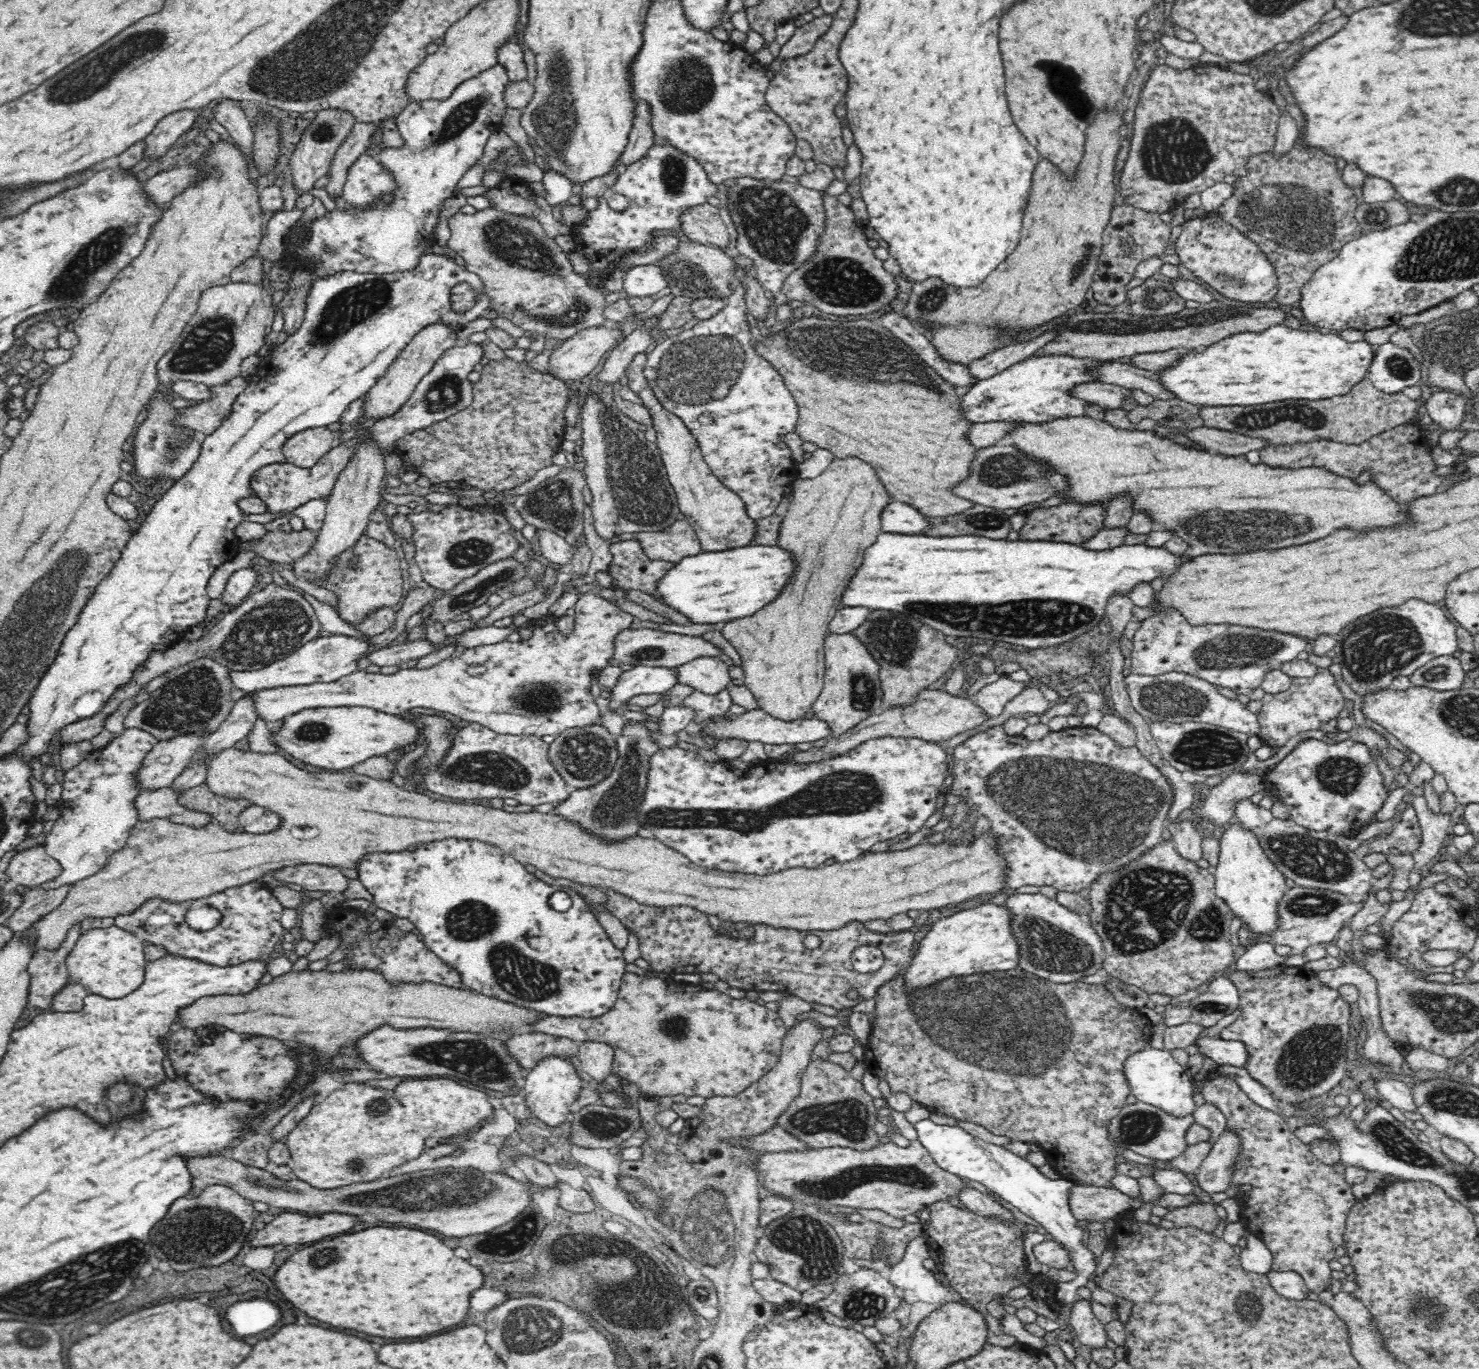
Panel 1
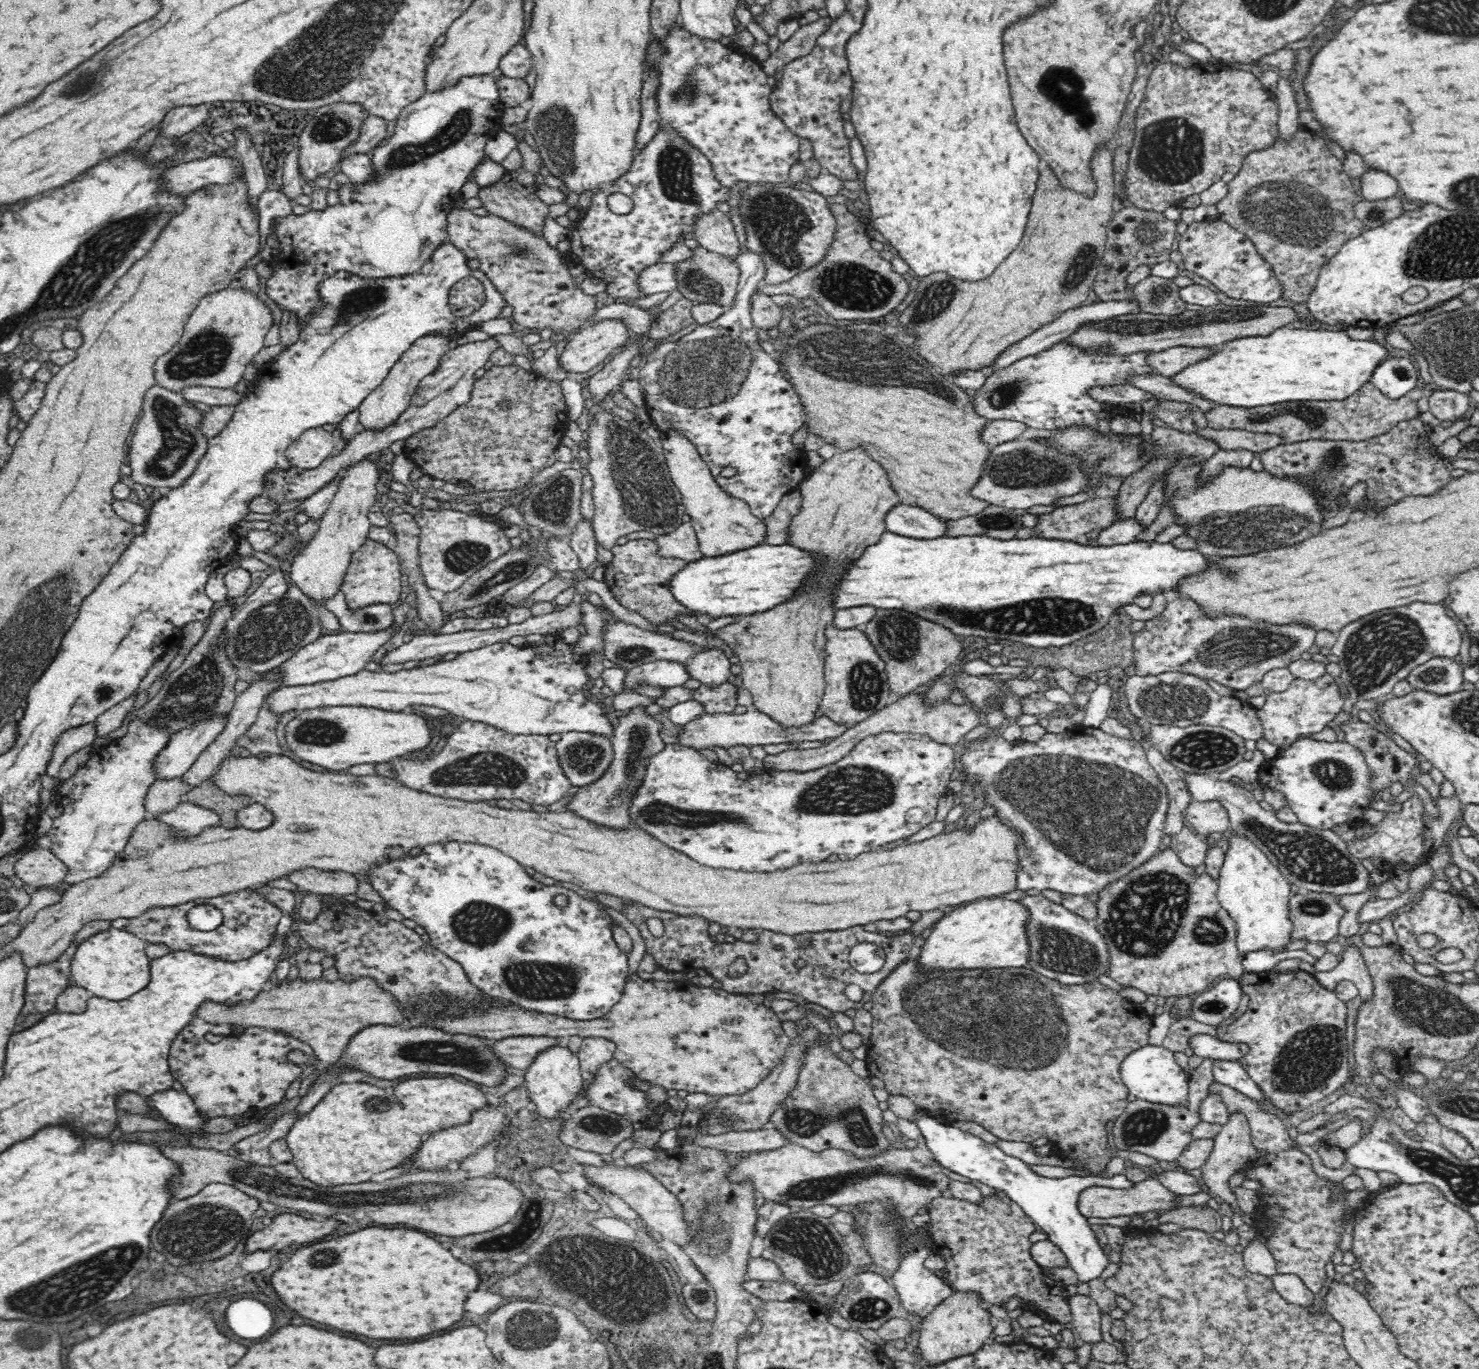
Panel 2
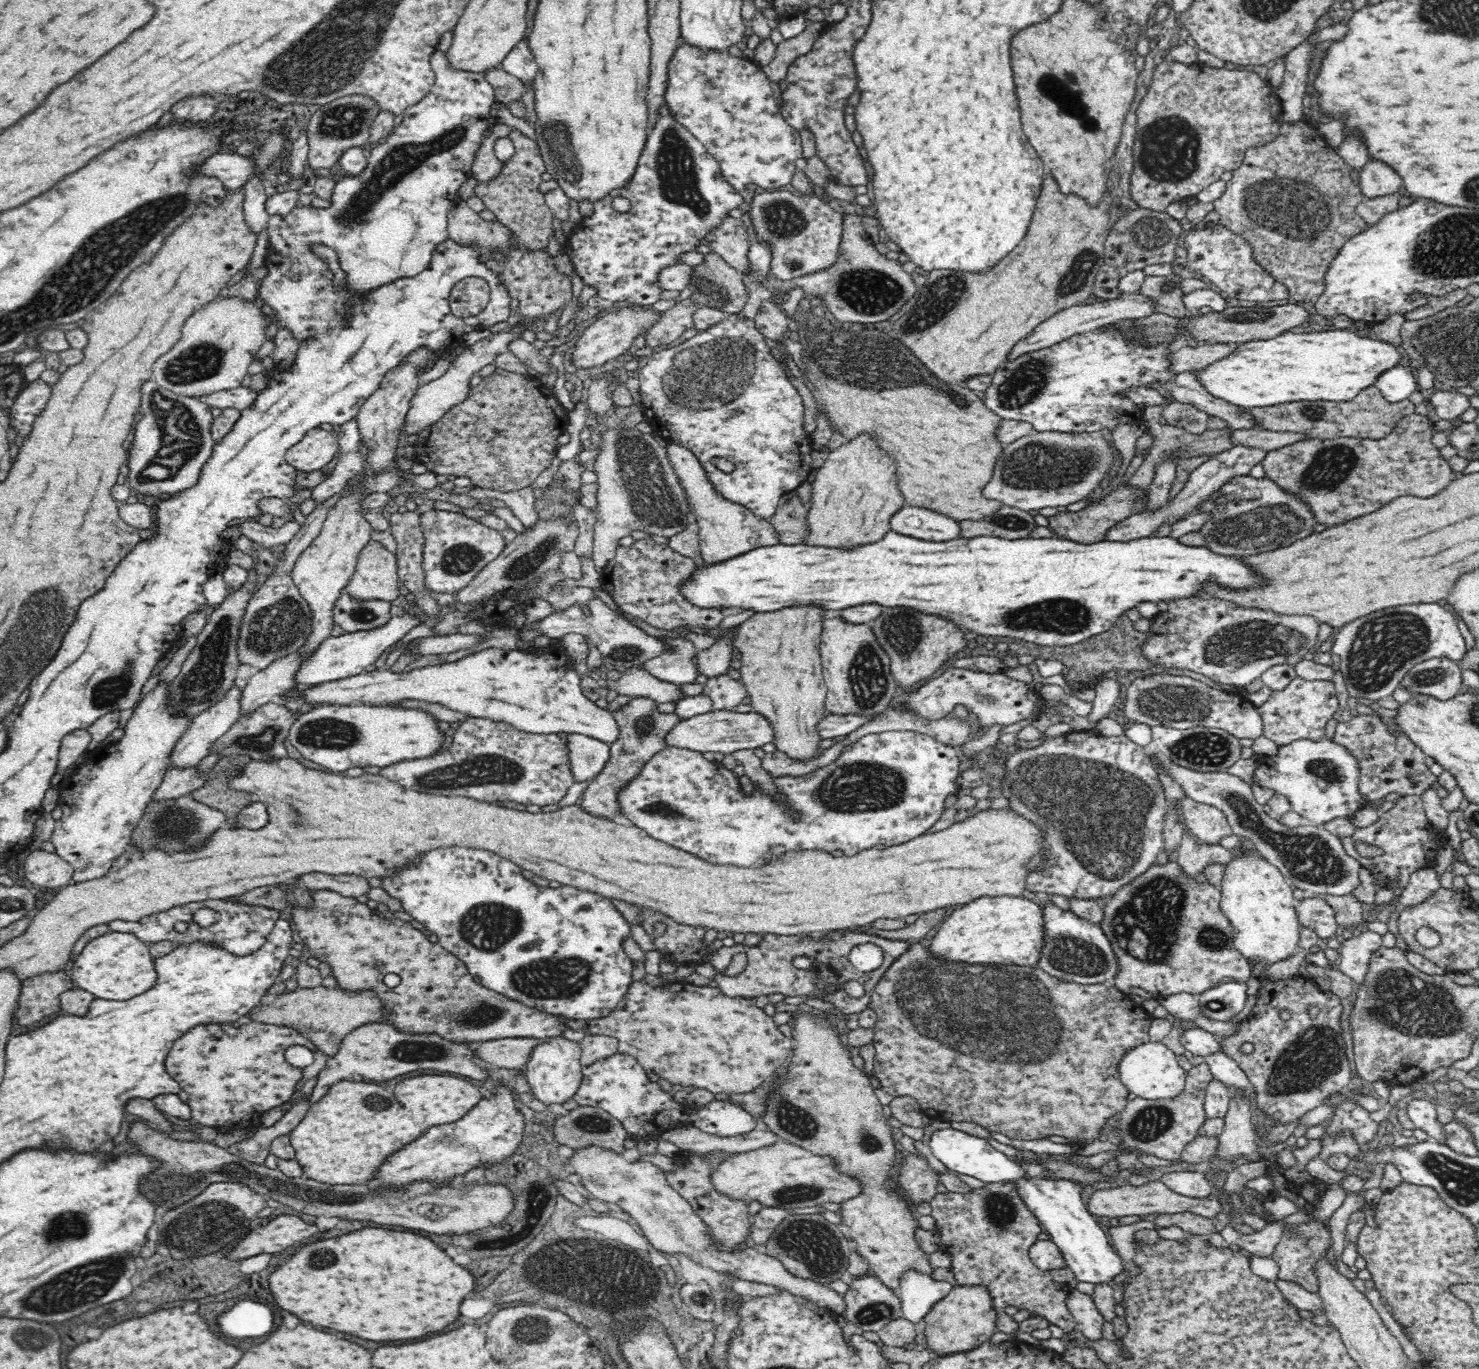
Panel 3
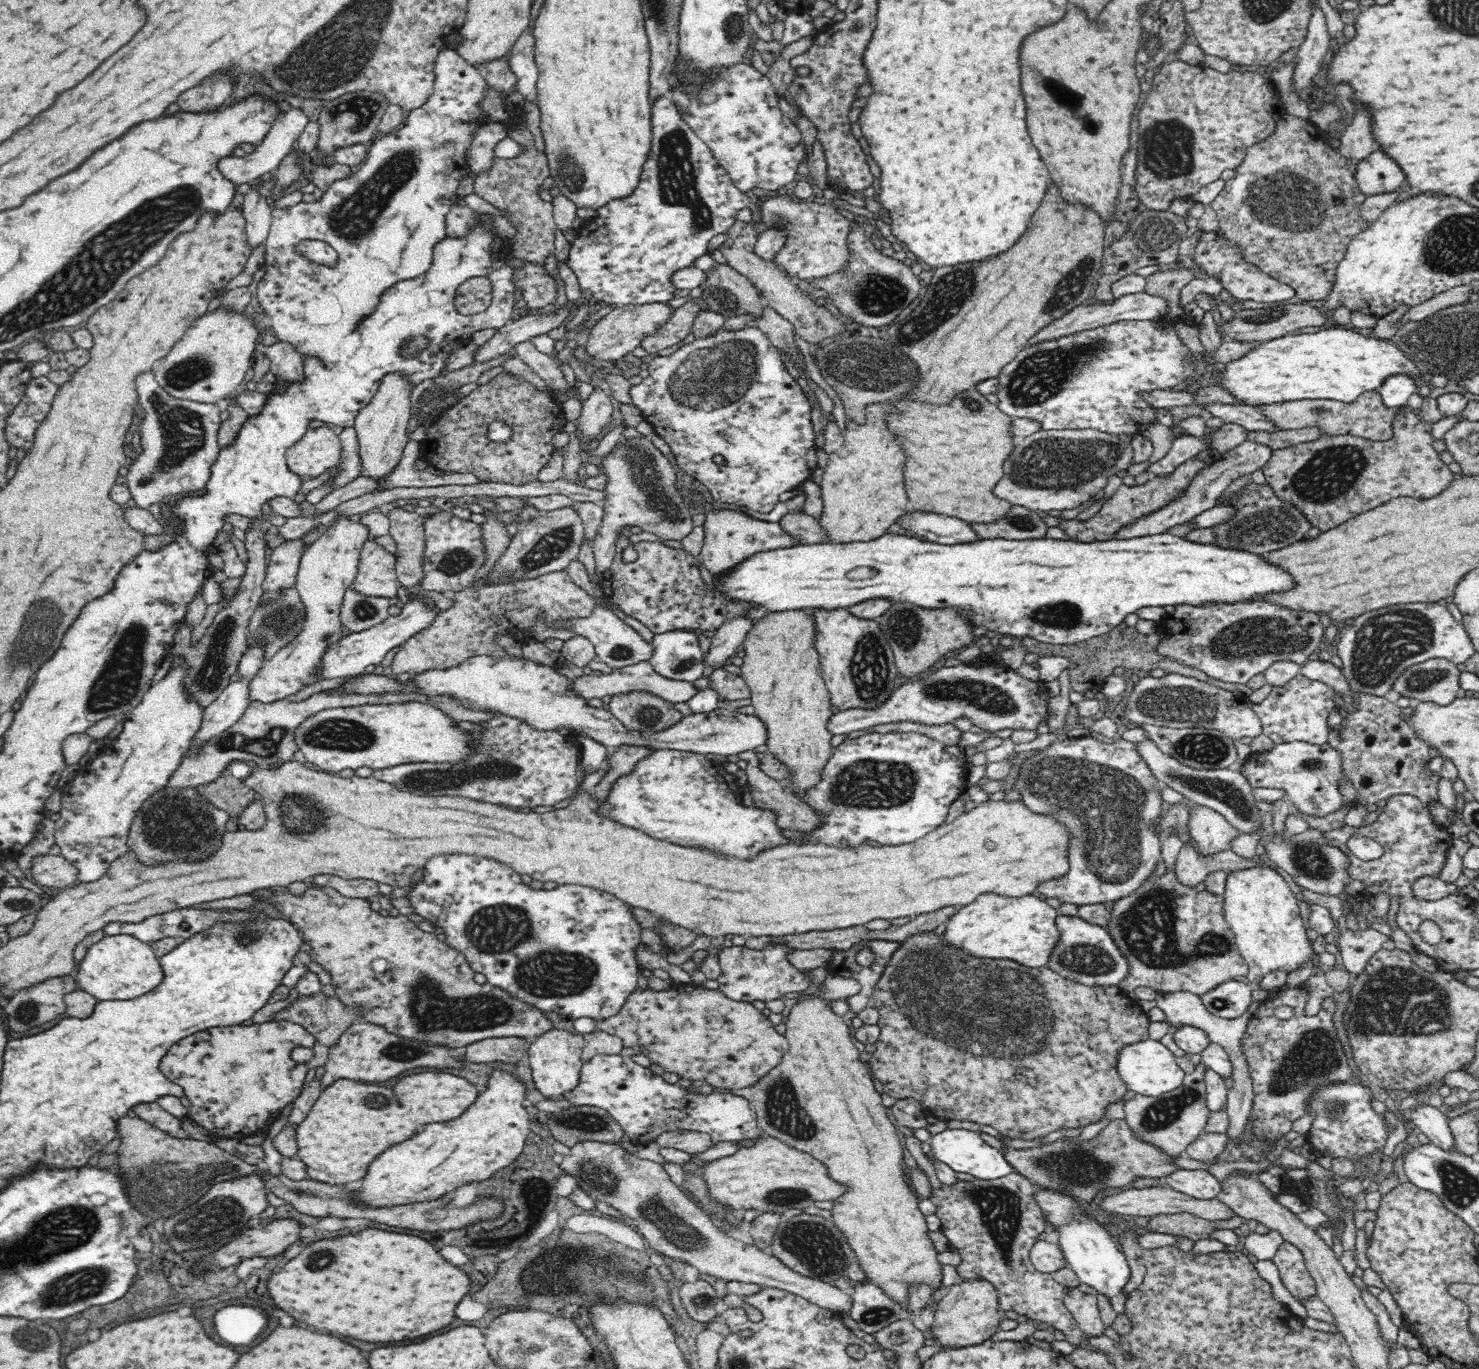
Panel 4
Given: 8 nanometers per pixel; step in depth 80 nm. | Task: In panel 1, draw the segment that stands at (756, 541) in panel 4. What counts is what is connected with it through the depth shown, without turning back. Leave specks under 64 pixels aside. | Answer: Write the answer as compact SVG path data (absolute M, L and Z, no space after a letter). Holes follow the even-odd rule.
M640 352L632 358L630 366L625 371L628 378L627 386L636 393L642 401L641 406L648 411L662 464L666 469L669 483L674 487L680 511L686 517L685 520L694 527L704 552L718 552L718 550L750 545L756 530L755 520L748 517L742 499L726 488L710 470L702 457L697 440L686 428L684 421L679 416L668 412L659 402L644 375L647 352Z

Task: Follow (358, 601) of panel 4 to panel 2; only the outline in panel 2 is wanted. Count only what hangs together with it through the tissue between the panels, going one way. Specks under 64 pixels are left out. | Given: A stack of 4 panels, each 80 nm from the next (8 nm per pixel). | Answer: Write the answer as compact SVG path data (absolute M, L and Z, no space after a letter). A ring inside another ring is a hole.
M340 590L334 596L322 600L322 604L339 618L345 631L355 633L380 632L392 626L393 623L392 605L373 604L352 613Z

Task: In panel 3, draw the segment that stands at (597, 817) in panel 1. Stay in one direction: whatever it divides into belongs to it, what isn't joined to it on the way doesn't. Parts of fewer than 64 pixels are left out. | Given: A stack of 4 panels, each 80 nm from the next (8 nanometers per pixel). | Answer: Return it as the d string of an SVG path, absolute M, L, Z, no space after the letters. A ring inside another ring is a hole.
M634 697L624 708L613 712L613 718L619 727L618 740L609 744L611 755L604 770L587 785L576 802L586 813L610 821L623 815L619 806L619 792L634 778L640 776L643 766L651 757L666 748L668 732L680 722L676 713L658 712L656 704L657 702L650 698Z

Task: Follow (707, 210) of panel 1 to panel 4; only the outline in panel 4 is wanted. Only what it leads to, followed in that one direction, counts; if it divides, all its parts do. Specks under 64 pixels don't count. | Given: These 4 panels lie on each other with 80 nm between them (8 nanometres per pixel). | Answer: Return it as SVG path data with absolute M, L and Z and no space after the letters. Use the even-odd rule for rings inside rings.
M736 219L726 233L728 233L728 239L718 250L726 259L727 264L734 268L734 271L746 276L755 285L755 289L766 298L766 304L771 311L778 312L789 320L794 325L795 333L798 336L804 338L808 343L820 344L822 340L846 330L846 326L842 325L844 322L834 318L832 312L829 312L824 306L816 306L812 301L812 296L809 296L809 290L806 292L798 290L798 281L794 281L786 275L786 272L779 270L774 262L765 262L755 254L755 243L759 234L752 228L752 223Z

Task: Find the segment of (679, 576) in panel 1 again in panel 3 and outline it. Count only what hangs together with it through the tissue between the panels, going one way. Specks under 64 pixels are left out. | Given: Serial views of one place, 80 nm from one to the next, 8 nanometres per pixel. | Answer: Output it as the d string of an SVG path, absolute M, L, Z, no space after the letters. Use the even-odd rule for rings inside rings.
M892 530L886 532L882 540L874 541L872 544L858 545L855 549L842 548L826 548L816 547L802 544L772 544L772 546L760 546L754 548L750 552L744 552L740 556L734 556L724 562L718 564L704 564L704 566L696 566L692 576L682 578L680 582L680 595L684 600L690 601L692 605L698 608L706 609L726 609L726 608L741 608L743 610L753 610L755 613L774 612L786 606L798 606L798 604L817 604L823 606L828 610L844 610L861 604L878 604L880 606L908 606L908 608L918 608L918 612L924 614L932 614L932 616L942 616L950 622L954 622L962 633L973 632L982 636L1008 636L1008 638L1018 638L1026 642L1033 642L1040 646L1055 646L1064 647L1070 646L1092 635L1100 634L1113 626L1118 616L1122 616L1126 610L1134 608L1140 602L1158 602L1158 600L1174 600L1174 598L1186 598L1186 596L1198 596L1200 592L1200 584L1212 580L1216 584L1222 584L1226 588L1252 588L1256 584L1260 584L1258 576L1244 566L1244 562L1240 558L1228 558L1224 560L1224 556L1218 556L1214 552L1210 552L1208 548L1190 548L1180 544L1180 541L1174 540L1171 537L1144 537L1131 541L1100 541L1097 543L1082 544L1074 542L1073 540L1061 539L1060 537L1043 537L1043 538L1029 538L1006 540L1003 538L996 538L993 536L976 536L974 538L952 538L950 542L934 542L929 540L920 540L913 536L904 536L902 533L894 532Z

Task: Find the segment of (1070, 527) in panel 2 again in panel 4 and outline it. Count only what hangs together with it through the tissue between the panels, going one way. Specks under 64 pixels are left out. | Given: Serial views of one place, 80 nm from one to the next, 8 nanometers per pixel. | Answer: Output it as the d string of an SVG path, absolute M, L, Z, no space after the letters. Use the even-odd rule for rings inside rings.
M1192 458L1177 466L1176 470L1167 477L1152 477L1143 485L1127 486L1118 484L1117 490L1111 494L1102 508L1092 517L1086 520L1080 520L1077 518L1064 519L1060 516L1057 518L1057 526L1073 541L1091 543L1094 541L1112 540L1114 532L1120 526L1124 526L1124 524L1140 518L1140 516L1146 516L1150 512L1156 512L1158 508L1162 508L1170 502L1173 502L1176 496L1180 496L1188 488L1190 476L1198 472L1200 468L1204 468L1204 466L1208 466L1208 464L1202 460Z

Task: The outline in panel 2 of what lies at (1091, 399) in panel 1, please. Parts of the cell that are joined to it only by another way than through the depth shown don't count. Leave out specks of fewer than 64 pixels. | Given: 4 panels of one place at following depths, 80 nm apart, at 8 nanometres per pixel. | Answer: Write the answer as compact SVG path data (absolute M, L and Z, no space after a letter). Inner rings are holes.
M1110 384L1093 386L1086 393L1100 403L1106 403L1110 406L1122 406L1126 402L1139 402L1153 398L1152 394L1141 391L1134 385Z

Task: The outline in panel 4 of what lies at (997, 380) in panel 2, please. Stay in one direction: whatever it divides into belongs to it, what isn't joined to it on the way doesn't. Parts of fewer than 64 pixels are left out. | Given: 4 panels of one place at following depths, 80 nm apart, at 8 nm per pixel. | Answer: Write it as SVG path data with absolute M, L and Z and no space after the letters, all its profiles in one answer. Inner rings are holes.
M1152 320L1118 321L1026 347L996 376L998 386L994 394L998 402L994 405L1013 419L1028 418L1040 422L1042 430L1082 429L1115 435L1140 433L1155 416L1155 408L1142 401L1140 394L1172 388L1186 376L1195 374L1193 366L1183 362L1190 350L1176 335L1175 322L1168 321L1160 328Z

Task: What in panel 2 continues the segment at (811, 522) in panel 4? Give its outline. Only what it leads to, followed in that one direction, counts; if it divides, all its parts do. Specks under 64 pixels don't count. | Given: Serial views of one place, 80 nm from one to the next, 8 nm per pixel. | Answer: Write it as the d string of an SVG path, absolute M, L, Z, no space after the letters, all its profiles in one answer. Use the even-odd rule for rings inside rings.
M792 490L782 497L776 511L762 519L762 523L766 525L766 538L762 543L781 545L788 542L788 524L792 520L792 514L800 509L800 504L801 498L797 490Z

